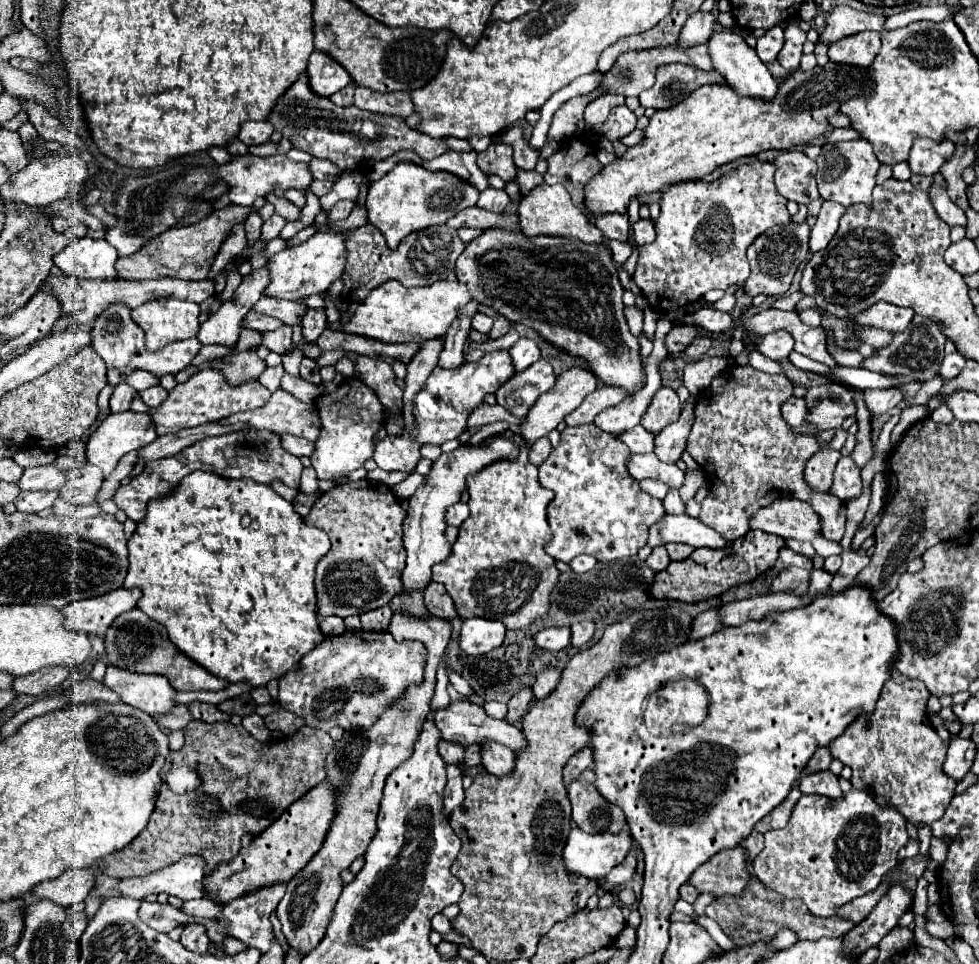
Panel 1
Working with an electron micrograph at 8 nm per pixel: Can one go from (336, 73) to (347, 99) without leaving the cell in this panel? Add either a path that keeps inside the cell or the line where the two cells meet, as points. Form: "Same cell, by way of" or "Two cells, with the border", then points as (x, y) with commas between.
Two cells, with the border (331, 98), (335, 93), (337, 93), (337, 91), (344, 89), (346, 86), (349, 86), (349, 83), (352, 82)

